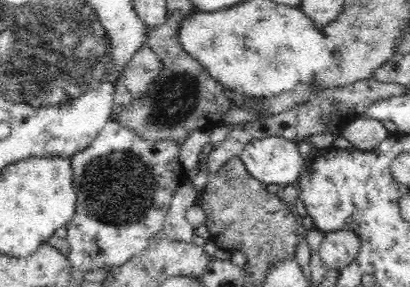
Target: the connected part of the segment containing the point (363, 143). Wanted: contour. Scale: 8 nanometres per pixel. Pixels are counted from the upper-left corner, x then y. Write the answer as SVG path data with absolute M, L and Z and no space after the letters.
M360 116L345 125L340 136L351 142L354 148L368 152L374 150L391 133L386 130L382 121Z

